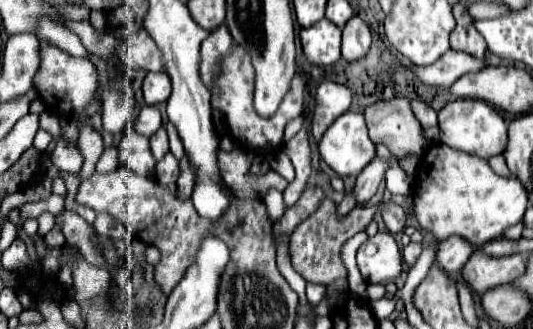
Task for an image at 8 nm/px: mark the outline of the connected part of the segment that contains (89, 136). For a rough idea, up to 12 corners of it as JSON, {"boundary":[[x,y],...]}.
{"boundary":[[83,124],[79,148],[85,158],[79,174],[93,174],[103,152],[103,136],[91,124]]}

